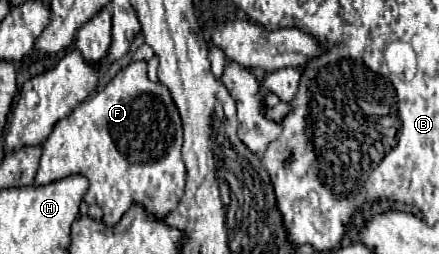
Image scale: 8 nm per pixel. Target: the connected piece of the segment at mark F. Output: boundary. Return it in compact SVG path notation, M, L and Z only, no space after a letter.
M133 61L129 67L121 69L101 91L79 103L71 115L55 123L53 133L43 143L41 167L35 173L35 185L49 185L69 175L87 177L89 189L85 193L85 203L99 205L103 209L101 221L107 227L117 225L133 205L141 205L151 217L163 219L177 207L185 189L181 143L181 119L177 119L177 107L169 97L169 91L161 83L149 81L145 61Z

